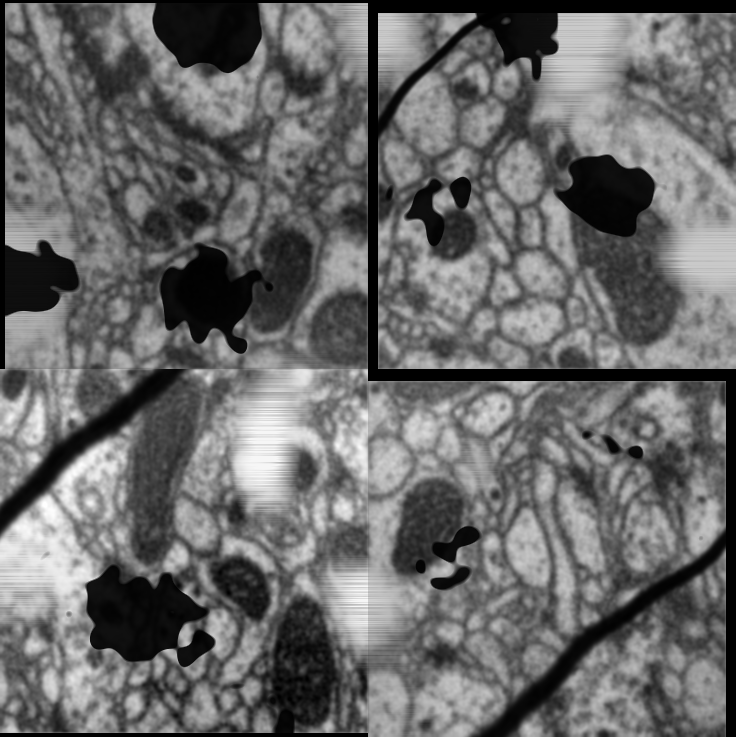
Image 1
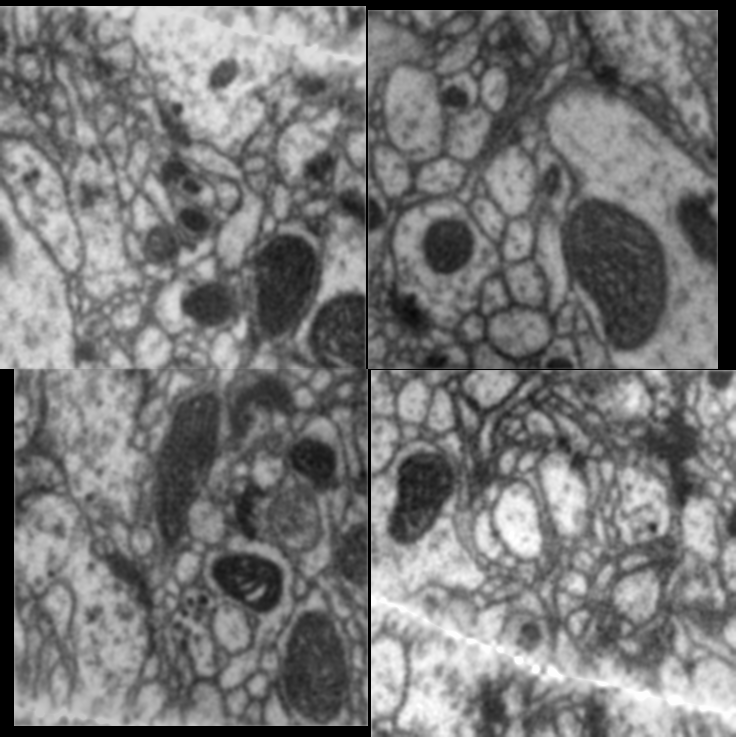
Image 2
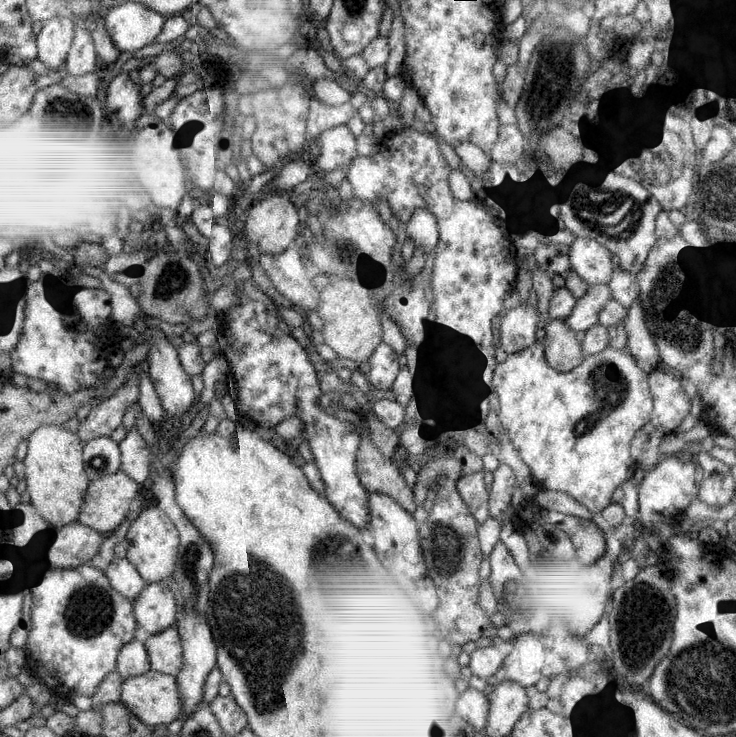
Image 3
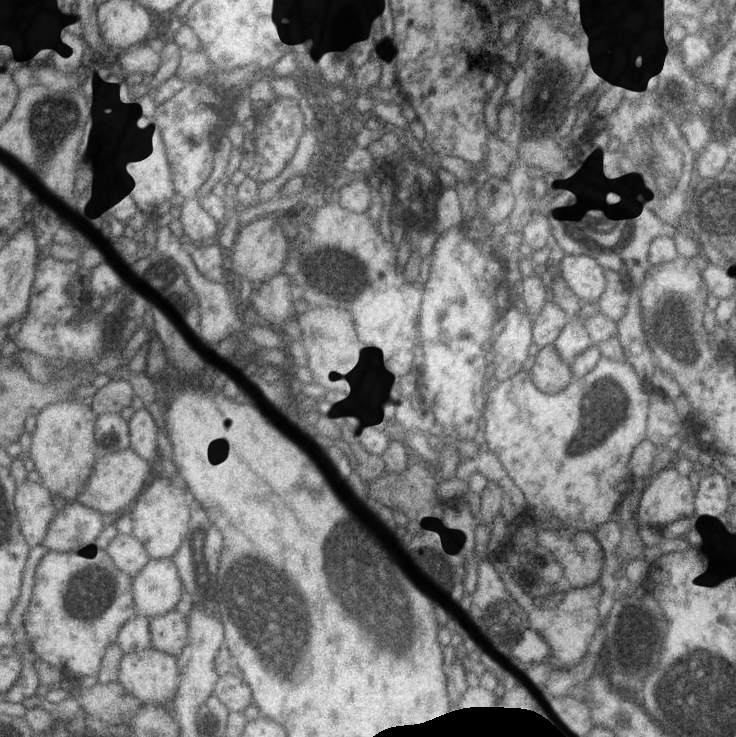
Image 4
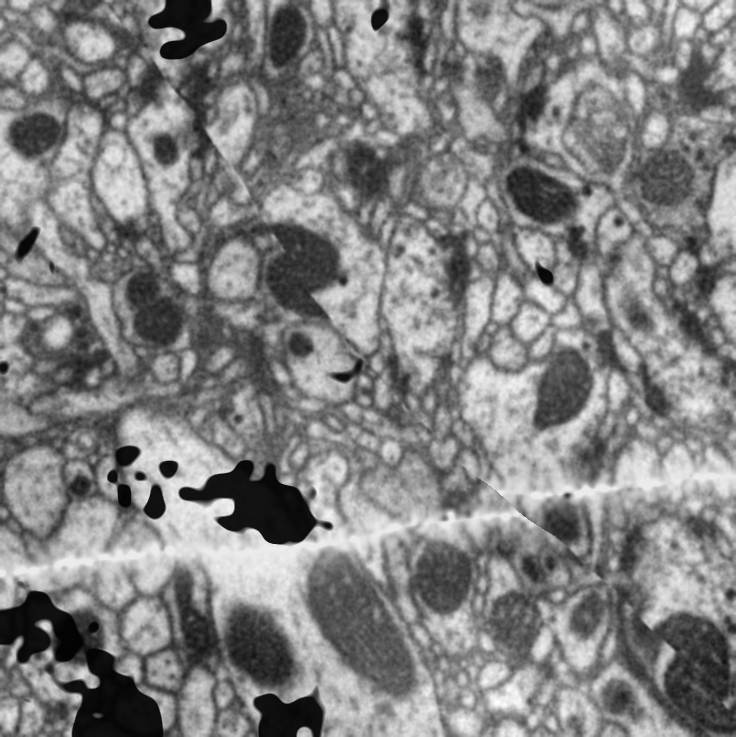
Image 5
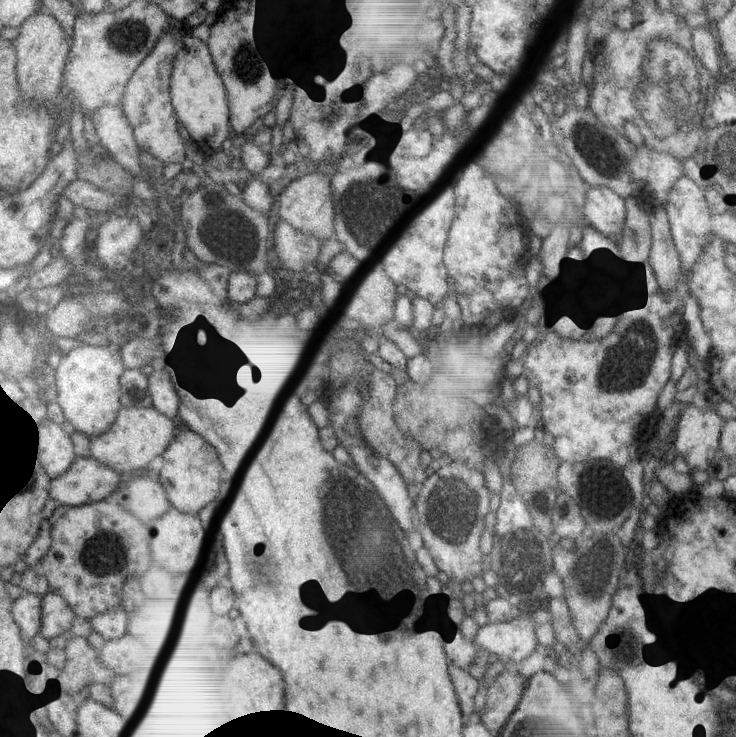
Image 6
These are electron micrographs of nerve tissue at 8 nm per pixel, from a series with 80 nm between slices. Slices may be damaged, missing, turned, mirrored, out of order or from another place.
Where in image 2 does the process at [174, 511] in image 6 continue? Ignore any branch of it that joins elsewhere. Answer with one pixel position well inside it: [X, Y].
[519, 243]

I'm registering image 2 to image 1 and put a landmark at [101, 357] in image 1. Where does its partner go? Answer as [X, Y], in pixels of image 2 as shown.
[108, 368]

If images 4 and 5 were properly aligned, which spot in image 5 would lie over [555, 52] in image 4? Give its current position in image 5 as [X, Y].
[496, 31]

